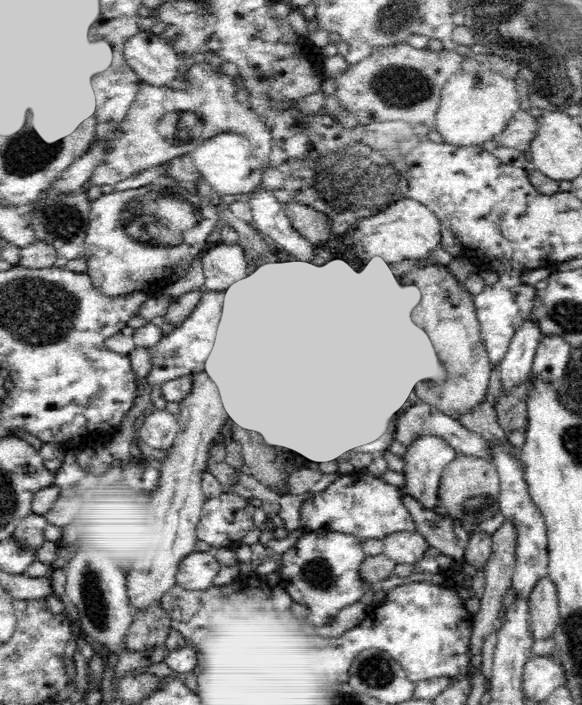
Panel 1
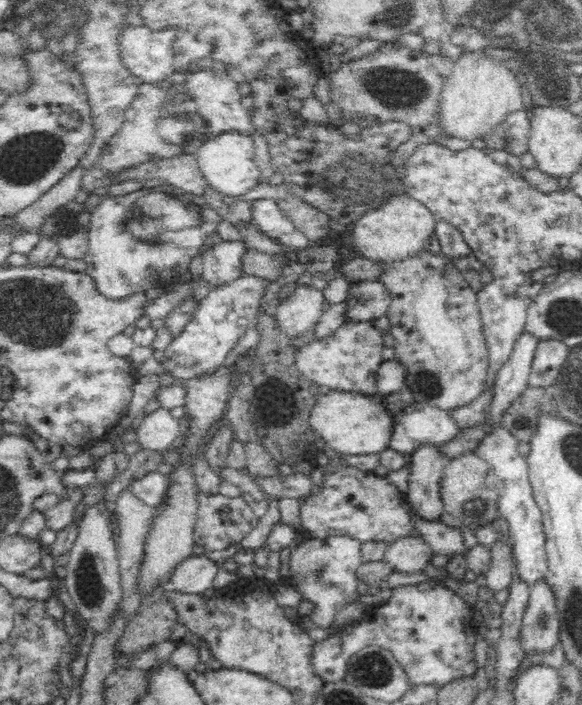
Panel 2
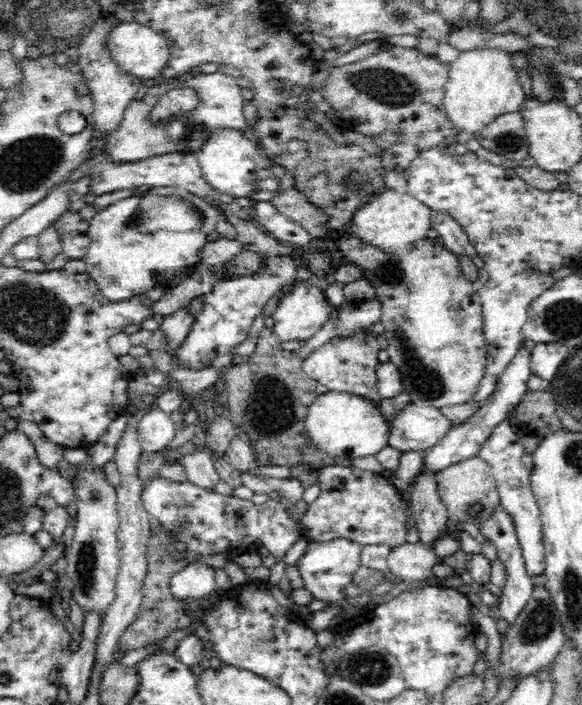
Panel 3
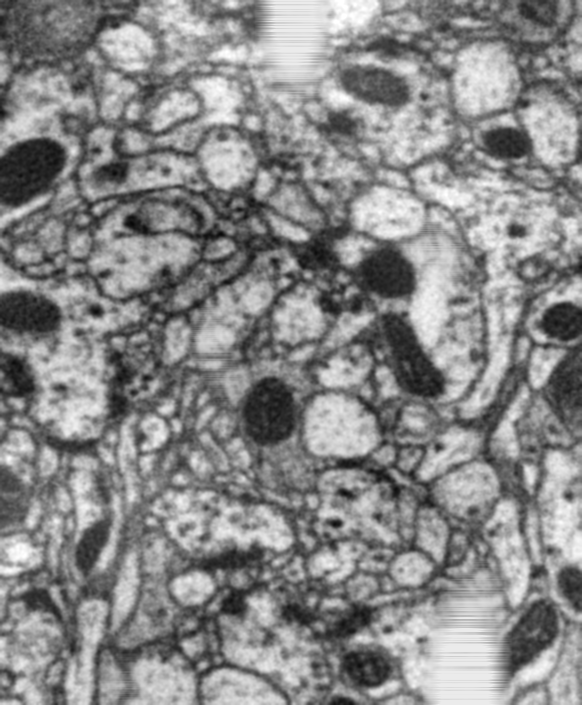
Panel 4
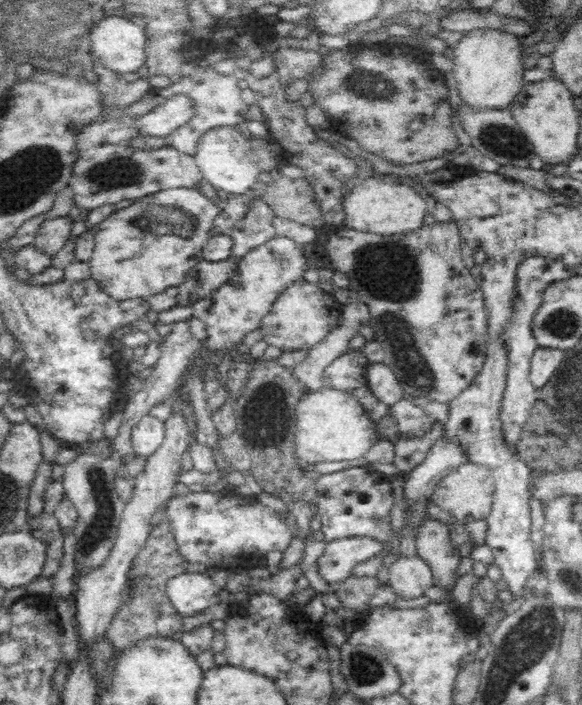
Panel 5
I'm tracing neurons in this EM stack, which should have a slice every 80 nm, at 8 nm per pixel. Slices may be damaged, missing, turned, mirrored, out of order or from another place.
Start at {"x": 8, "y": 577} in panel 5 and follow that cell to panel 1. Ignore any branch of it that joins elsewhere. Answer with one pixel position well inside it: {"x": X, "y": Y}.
{"x": 8, "y": 556}

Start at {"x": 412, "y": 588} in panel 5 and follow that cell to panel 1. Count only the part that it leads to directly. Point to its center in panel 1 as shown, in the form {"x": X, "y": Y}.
{"x": 407, "y": 549}

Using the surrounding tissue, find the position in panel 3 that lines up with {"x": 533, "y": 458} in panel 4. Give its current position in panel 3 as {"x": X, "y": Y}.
{"x": 533, "y": 458}

